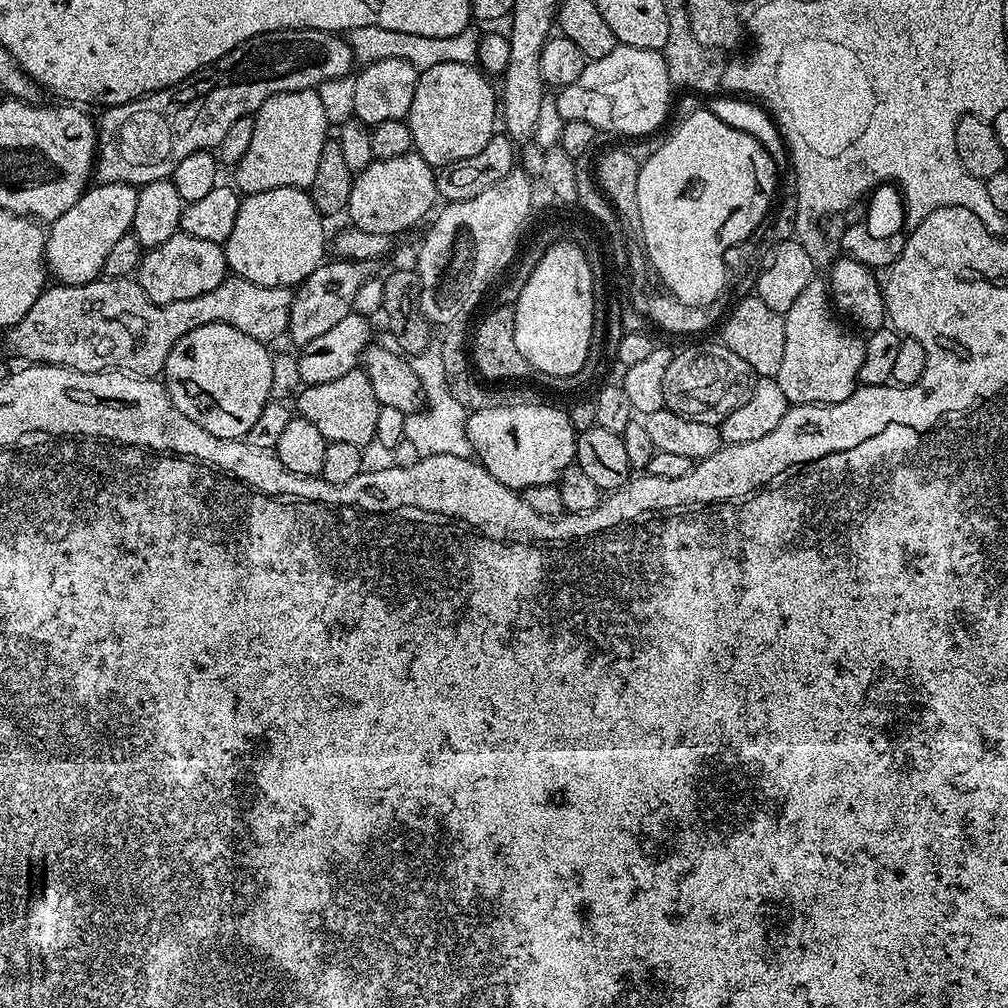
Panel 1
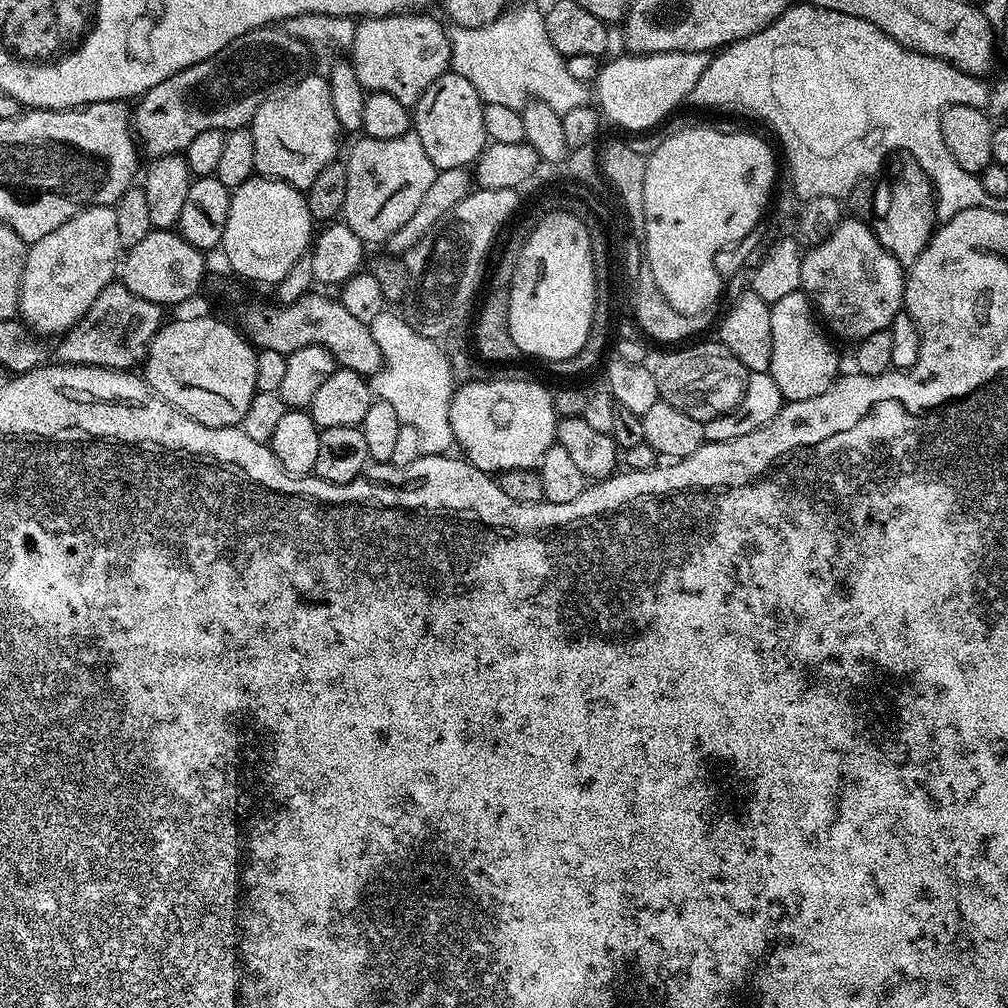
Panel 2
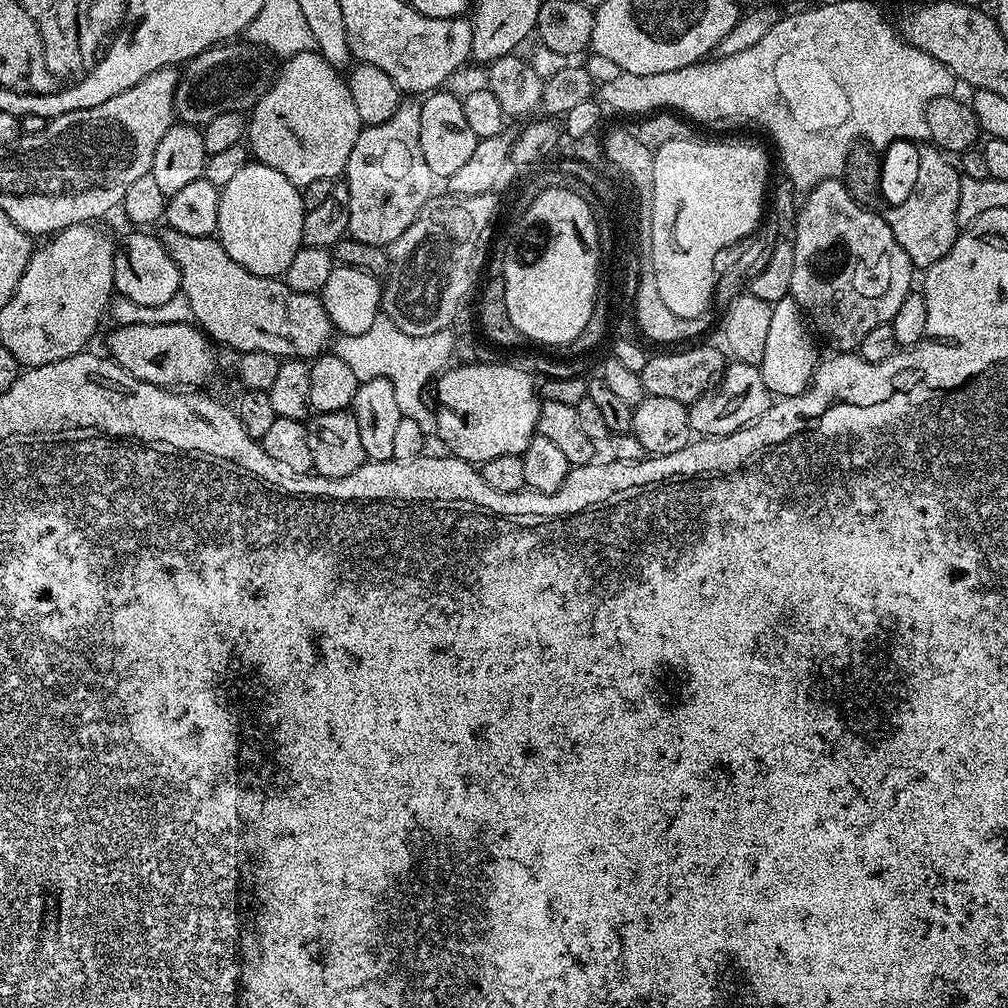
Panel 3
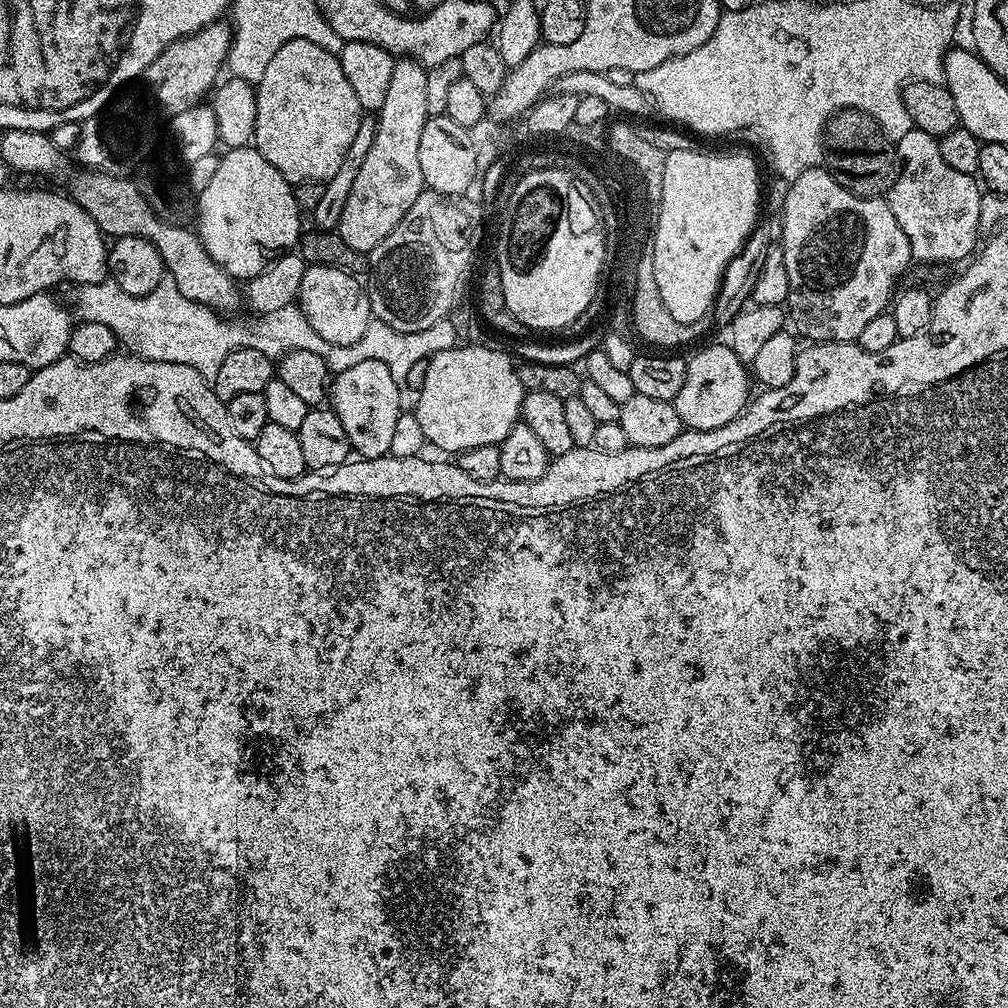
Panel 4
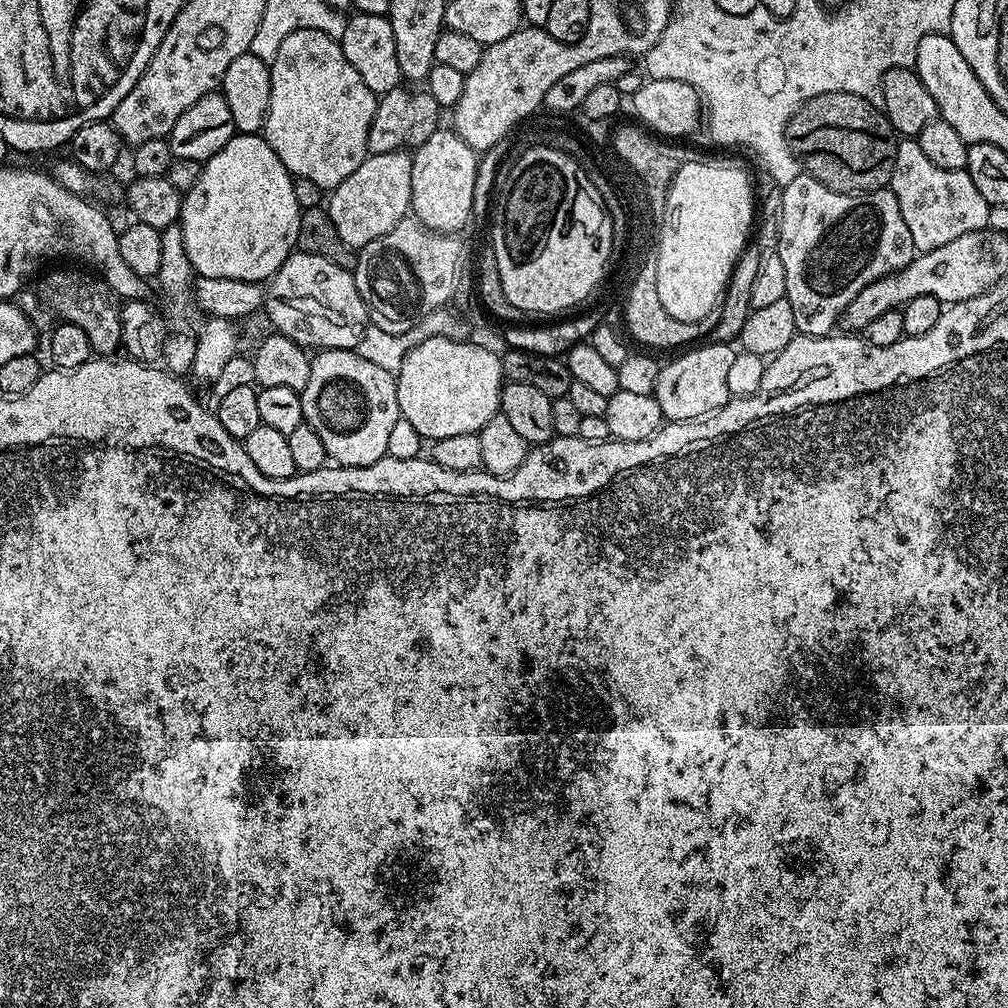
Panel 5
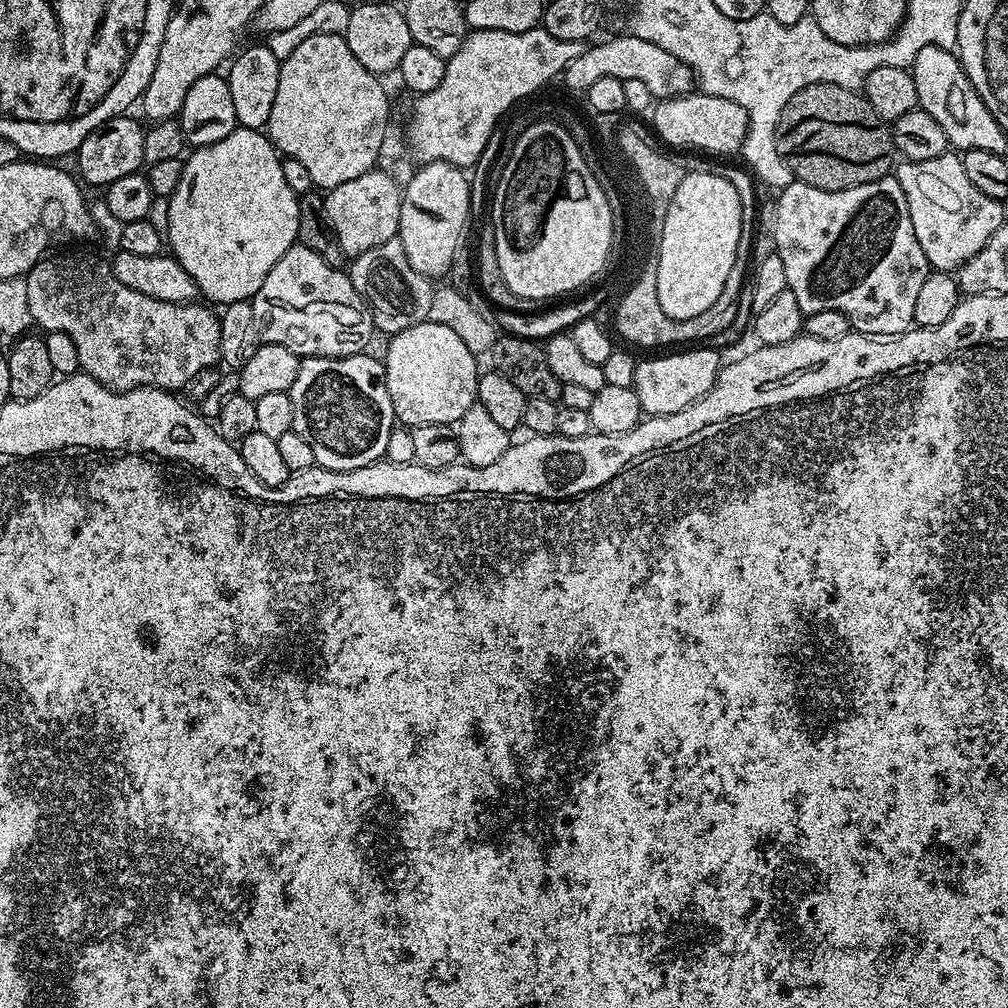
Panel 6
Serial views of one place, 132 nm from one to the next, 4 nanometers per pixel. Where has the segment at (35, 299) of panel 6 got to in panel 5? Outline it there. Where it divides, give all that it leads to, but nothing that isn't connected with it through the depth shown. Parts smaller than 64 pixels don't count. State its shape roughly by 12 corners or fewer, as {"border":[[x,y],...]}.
{"border":[[60,266],[40,300],[104,358],[121,347],[121,305],[103,280]]}

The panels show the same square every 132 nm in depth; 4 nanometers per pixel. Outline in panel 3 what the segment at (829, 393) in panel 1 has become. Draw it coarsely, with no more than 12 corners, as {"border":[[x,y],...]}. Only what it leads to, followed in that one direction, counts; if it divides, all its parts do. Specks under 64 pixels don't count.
{"border":[[798,302],[772,305],[758,367],[773,397],[808,389],[817,341]]}

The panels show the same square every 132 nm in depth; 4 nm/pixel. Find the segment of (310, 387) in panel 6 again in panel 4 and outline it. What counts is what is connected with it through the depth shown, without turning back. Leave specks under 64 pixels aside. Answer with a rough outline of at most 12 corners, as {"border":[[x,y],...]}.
{"border":[[363,360],[331,377],[330,407],[357,457],[389,455],[394,374]]}

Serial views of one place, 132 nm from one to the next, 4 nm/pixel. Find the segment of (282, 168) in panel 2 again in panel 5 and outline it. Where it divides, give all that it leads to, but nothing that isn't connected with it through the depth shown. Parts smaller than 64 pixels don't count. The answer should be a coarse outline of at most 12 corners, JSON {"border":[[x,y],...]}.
{"border":[[322,30],[286,34],[264,139],[338,187],[369,156],[377,96]]}

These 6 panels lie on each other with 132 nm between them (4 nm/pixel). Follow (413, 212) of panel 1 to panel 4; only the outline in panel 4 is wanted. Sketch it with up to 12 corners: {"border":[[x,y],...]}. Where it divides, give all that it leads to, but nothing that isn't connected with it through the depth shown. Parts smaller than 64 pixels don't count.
{"border":[[397,59],[374,144],[342,210],[374,250],[425,191],[429,69]]}

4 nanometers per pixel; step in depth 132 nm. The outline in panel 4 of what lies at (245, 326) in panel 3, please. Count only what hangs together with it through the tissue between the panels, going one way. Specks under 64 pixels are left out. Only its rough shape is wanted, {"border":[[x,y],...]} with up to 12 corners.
{"border":[[80,170],[70,195],[105,237],[146,238],[190,300],[219,314],[242,288],[135,179]]}

